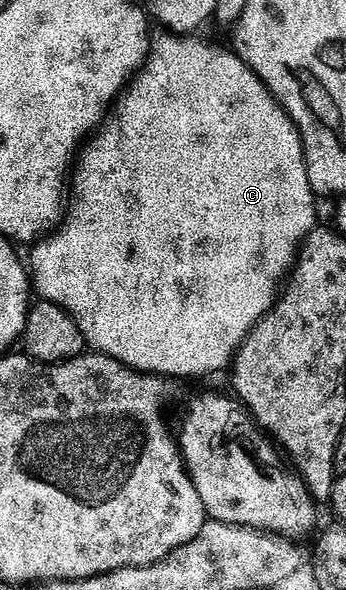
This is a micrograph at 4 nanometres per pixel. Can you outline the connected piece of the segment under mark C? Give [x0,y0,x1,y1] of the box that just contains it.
[28,32,318,378]

